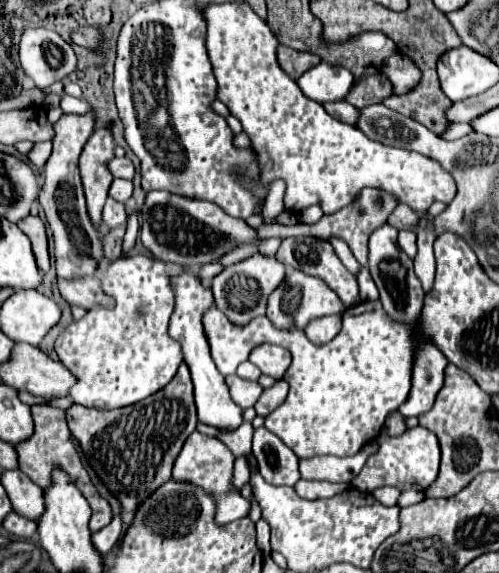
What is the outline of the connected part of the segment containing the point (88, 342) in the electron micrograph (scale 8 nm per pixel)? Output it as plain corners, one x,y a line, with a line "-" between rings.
145,255
119,257
101,277
101,285
105,293
115,297
115,309
89,309
81,321
75,321
59,335
55,341
55,351
59,361
79,379
79,383
69,393
75,403
97,409
117,409
133,405
163,389
175,377
177,367
183,361
183,353
181,345
167,333
169,317
173,313
173,291
169,289
169,273
163,261

